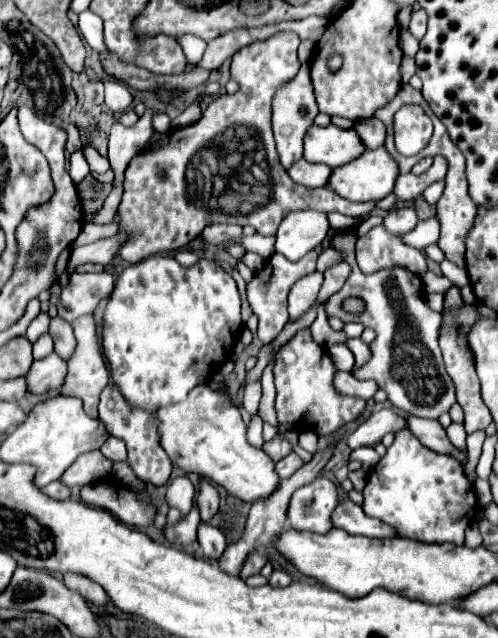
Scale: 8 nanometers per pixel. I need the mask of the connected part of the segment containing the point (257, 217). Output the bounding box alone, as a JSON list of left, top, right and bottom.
[118,32,376,262]

